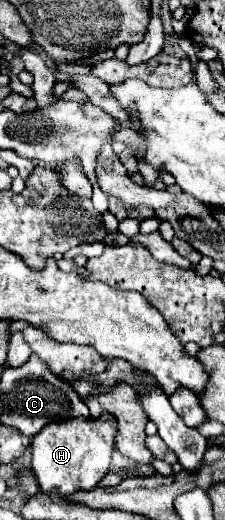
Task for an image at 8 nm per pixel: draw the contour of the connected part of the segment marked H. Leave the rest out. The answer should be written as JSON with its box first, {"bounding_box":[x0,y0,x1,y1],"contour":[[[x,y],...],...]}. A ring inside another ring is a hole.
{"bounding_box":[31,412,117,494],"contour":[[[103,412],[99,420],[71,418],[49,422],[31,440],[33,462],[31,468],[37,476],[41,492],[45,494],[73,494],[75,490],[93,490],[105,476],[111,462],[111,450],[115,446],[117,420],[113,414]]]}

